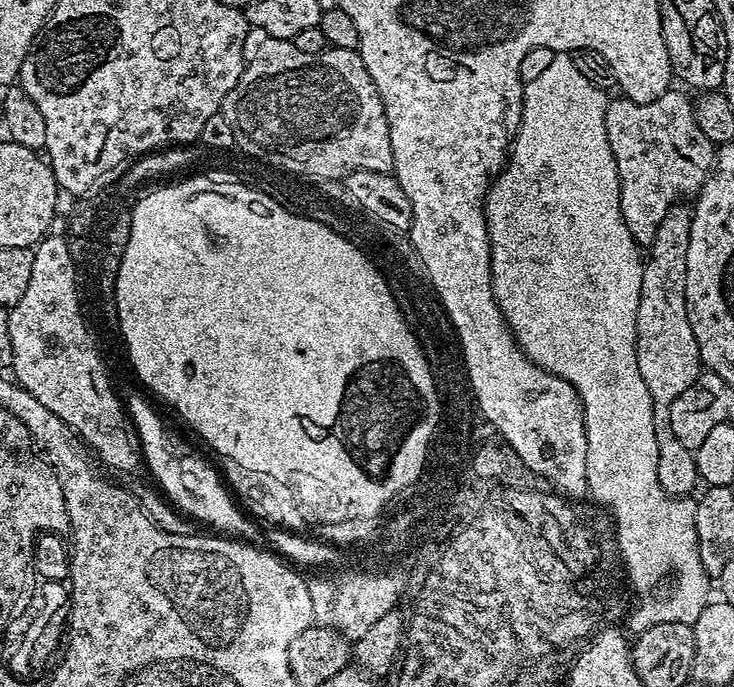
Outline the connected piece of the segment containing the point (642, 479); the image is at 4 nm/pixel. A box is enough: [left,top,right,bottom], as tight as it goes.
[484,54,710,634]

